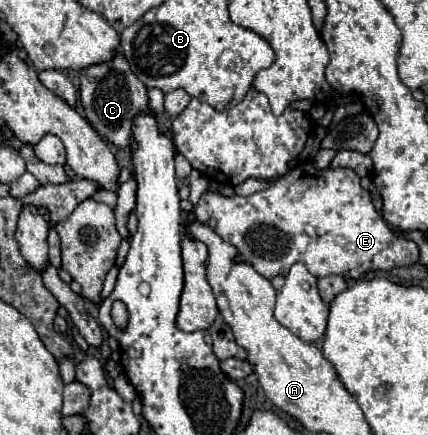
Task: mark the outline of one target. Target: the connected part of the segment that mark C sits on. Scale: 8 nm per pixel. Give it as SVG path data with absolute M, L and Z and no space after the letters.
M113 53L109 61L91 65L81 75L81 103L85 107L89 123L97 133L109 139L117 147L127 147L131 143L133 117L147 109L147 87L129 69L129 63L121 53Z

